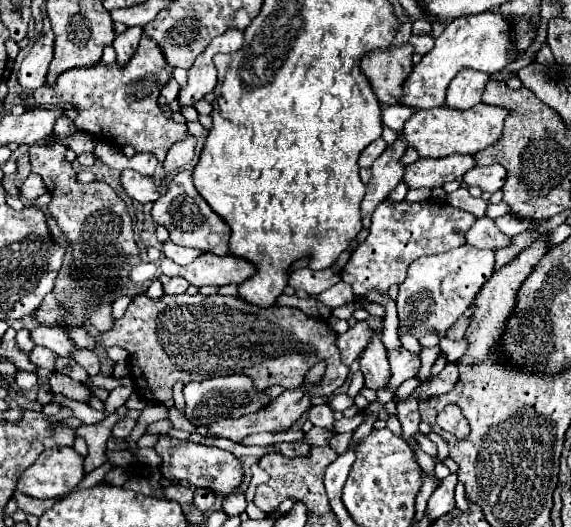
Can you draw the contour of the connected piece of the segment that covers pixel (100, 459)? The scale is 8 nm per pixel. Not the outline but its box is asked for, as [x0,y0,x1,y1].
[75,413,121,471]

